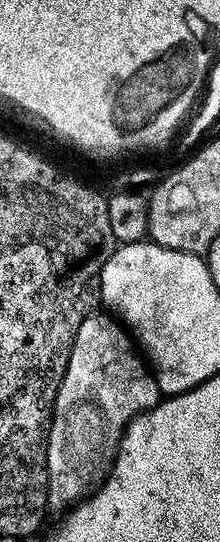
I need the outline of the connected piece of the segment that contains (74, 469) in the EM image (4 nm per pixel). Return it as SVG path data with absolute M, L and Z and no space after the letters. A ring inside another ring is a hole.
M103 314L80 319L62 382L59 391L55 393L49 415L47 496L54 505L56 502L62 508L84 501L106 479L118 451L119 441L123 438L123 431L138 414L152 410L161 400L154 373L141 358L137 358L130 335L116 319L113 321L109 318L110 315Z

